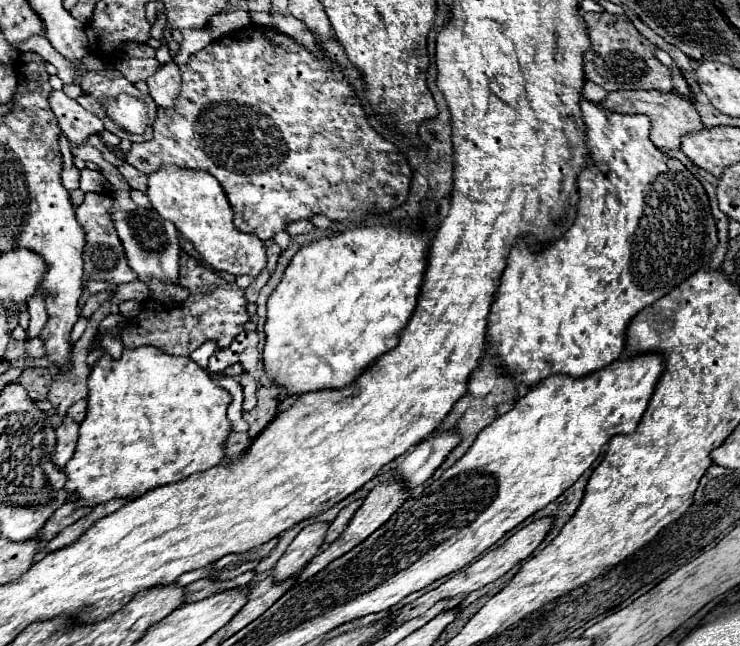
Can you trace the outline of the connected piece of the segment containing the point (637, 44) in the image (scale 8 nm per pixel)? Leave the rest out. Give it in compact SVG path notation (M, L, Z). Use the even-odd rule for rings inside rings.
M608 12L584 14L584 22L590 38L590 50L584 54L584 72L588 80L608 92L632 88L672 90L670 70L654 56L656 46L650 44L626 16L614 16Z

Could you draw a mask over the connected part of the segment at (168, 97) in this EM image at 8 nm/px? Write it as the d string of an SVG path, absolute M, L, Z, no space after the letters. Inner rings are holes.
M168 62L156 74L152 74L146 80L146 84L150 88L150 96L154 98L158 106L172 108L172 104L176 102L176 96L180 94L182 76L180 76L178 66L174 62Z

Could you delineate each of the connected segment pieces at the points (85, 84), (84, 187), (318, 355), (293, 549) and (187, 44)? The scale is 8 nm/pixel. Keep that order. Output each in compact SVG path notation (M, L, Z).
M104 69L86 72L82 76L80 86L82 86L82 94L78 96L78 104L88 108L88 111L94 112L96 116L100 116L107 131L116 134L120 139L128 139L132 143L142 143L152 138L151 127L148 127L142 135L132 135L118 128L103 110L100 100L104 100L104 98L114 98L114 96L120 96L120 94L130 94L130 96L140 98L134 84L128 82L118 70Z
M84 168L84 170L80 172L80 190L82 190L82 192L94 192L96 188L100 188L100 184L102 184L102 188L104 188L106 192L110 190L108 180L106 180L98 170L88 170L88 168Z
M400 226L352 228L332 238L320 238L300 248L290 260L278 288L268 298L264 324L266 344L262 352L264 372L286 396L300 396L318 390L340 390L378 356L392 350L406 328L420 292L428 254L426 232L412 232Z
M310 524L294 538L294 542L288 546L284 556L278 560L278 564L272 570L276 582L294 578L304 570L304 566L318 554L318 548L324 542L326 530L328 530L328 524Z
M206 28L184 30L182 36L184 36L184 42L180 44L180 52L178 52L176 58L174 58L174 62L176 62L180 68L188 62L188 58L190 58L192 54L196 54L196 52L202 50L202 48L206 48L206 46L212 42L212 36L210 36L210 32L208 32Z

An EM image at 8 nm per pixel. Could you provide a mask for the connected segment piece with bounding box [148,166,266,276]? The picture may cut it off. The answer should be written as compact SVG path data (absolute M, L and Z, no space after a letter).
M160 168L148 176L148 198L152 208L168 222L172 222L178 232L196 248L202 260L218 272L228 272L232 276L258 276L266 266L264 242L252 234L240 234L232 224L230 202L210 174L194 172L184 168Z

